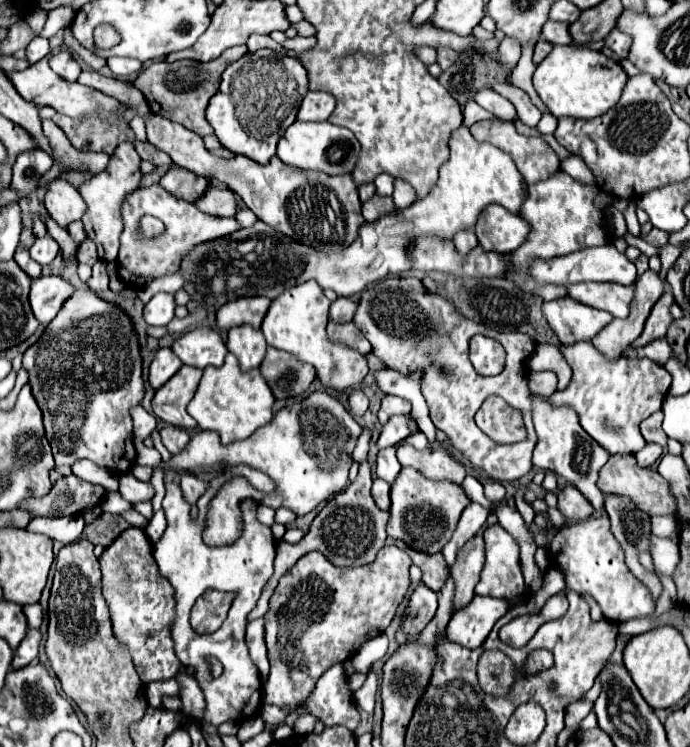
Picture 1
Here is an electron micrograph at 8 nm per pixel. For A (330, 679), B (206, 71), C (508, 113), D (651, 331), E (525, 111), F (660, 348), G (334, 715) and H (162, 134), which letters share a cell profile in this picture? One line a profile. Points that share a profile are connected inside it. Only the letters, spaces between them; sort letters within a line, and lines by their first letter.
A G
B
C
D
E
F
H

